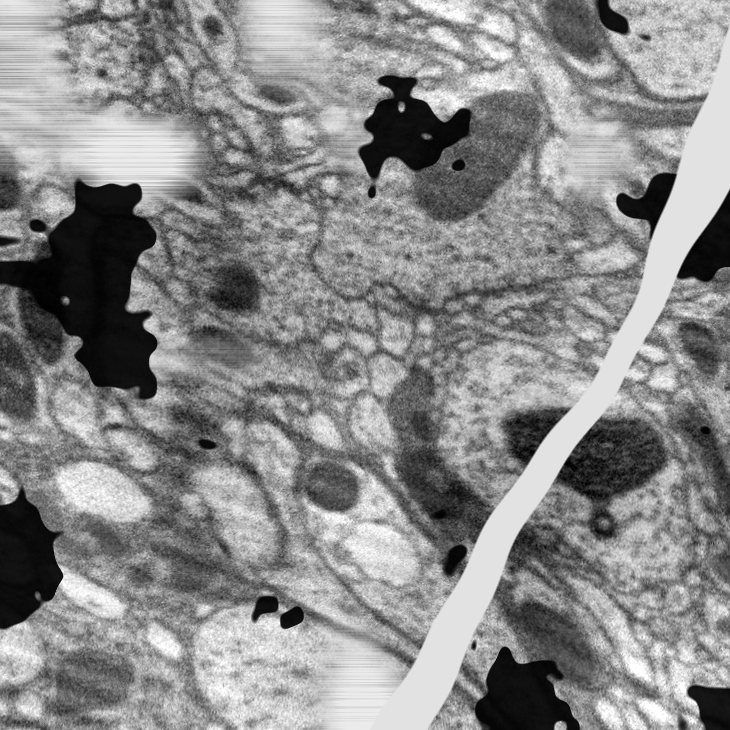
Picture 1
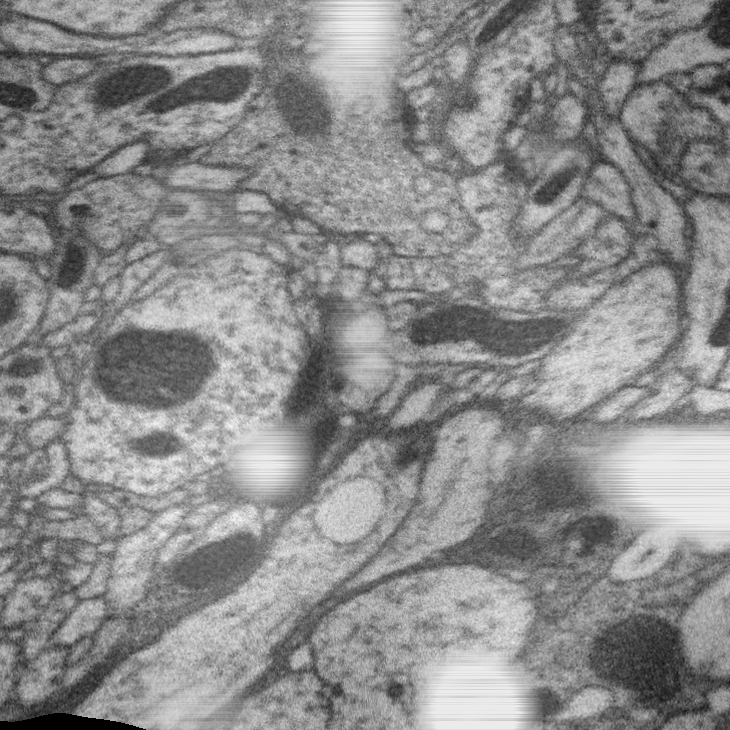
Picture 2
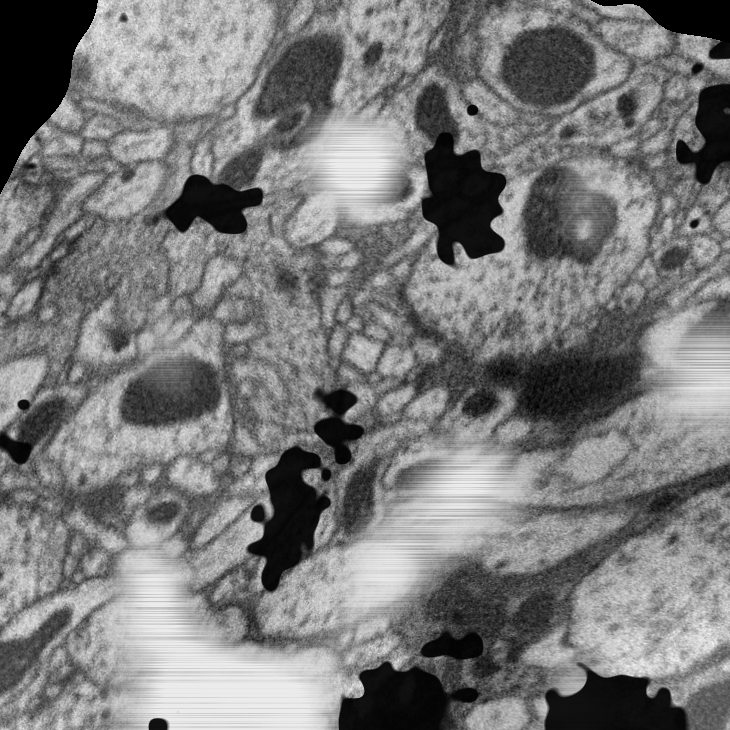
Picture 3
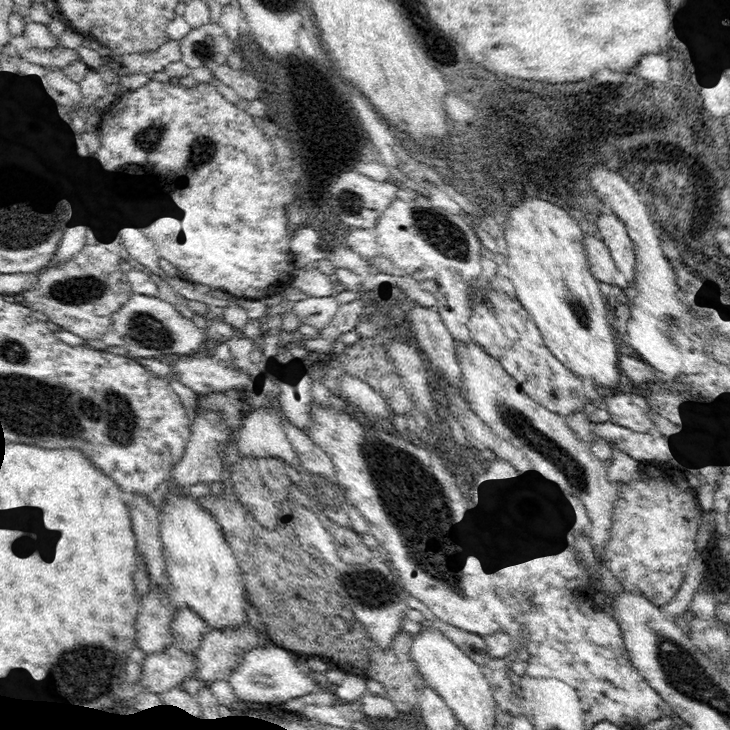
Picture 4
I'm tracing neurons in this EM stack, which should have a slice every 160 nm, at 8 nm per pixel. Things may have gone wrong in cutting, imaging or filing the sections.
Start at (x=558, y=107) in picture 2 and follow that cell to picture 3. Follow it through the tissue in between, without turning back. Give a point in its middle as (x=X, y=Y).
(x=165, y=515)

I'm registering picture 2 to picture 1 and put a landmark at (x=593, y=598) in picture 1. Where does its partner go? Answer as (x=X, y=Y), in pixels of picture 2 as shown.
(x=187, y=504)

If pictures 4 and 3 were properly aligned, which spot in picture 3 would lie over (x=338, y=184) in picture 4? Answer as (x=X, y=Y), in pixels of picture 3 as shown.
(x=519, y=391)

